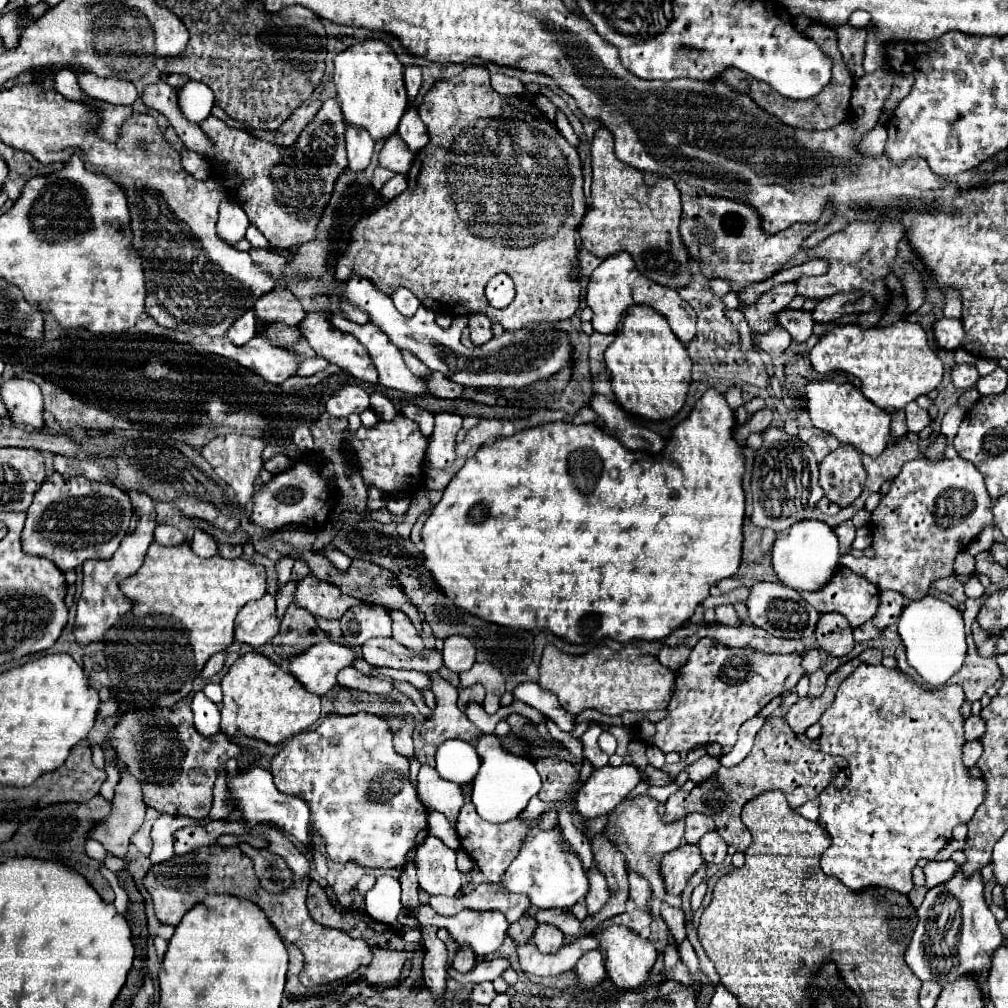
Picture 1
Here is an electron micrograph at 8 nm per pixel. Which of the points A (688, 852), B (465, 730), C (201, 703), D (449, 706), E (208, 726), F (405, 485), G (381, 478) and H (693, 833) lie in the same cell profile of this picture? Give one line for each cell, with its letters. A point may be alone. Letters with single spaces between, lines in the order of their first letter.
A
B D
C E
F G
H

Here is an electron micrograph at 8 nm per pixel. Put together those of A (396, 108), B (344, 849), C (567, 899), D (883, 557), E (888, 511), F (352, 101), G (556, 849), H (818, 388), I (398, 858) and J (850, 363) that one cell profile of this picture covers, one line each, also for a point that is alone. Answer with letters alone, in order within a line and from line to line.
A F
B I
C G
D E
H
J

